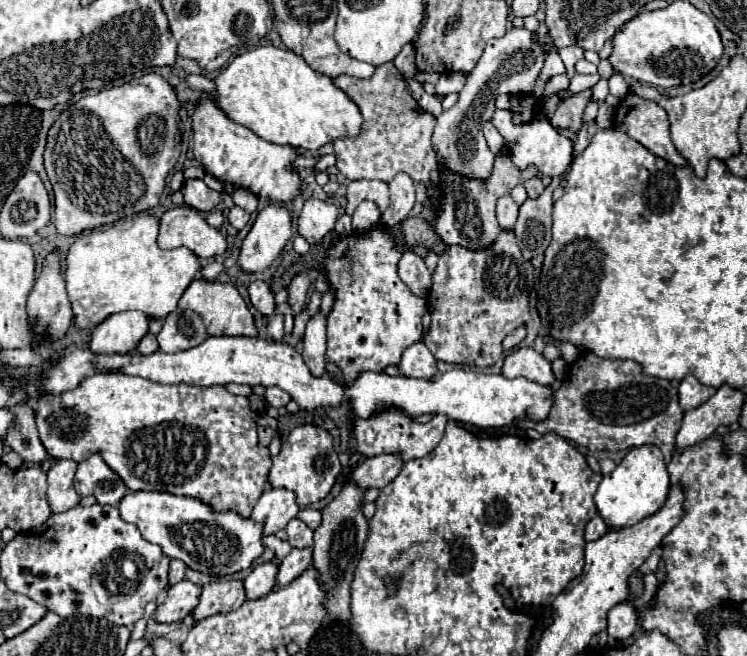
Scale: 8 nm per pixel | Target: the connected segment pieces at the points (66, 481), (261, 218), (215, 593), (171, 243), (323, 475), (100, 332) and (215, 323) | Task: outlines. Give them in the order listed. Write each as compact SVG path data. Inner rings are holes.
M56 460L48 470L48 502L54 514L66 512L80 502L80 496L74 490L76 466L78 464L72 460Z
M268 204L256 216L240 248L240 266L246 272L266 270L292 236L292 212L286 206Z
M222 580L202 586L198 606L192 610L192 620L200 622L214 614L228 614L240 608L246 600L240 580Z
M176 206L160 218L160 248L190 248L198 258L212 258L226 252L226 236L212 228L206 218L188 206Z
M300 426L290 432L286 442L282 444L280 454L272 460L272 468L268 474L268 480L274 488L288 488L296 492L296 502L298 506L308 506L314 504L322 498L326 498L342 472L338 454L332 446L332 436L316 426Z
M118 312L102 320L92 330L90 350L92 352L132 352L142 336L148 332L148 316L144 312Z
M198 278L186 288L178 306L184 310L194 310L196 314L200 314L210 336L250 336L250 338L258 336L258 330L254 326L254 316L250 314L246 302L242 300L240 292L236 290L236 286L232 286L232 284L206 282L206 280Z

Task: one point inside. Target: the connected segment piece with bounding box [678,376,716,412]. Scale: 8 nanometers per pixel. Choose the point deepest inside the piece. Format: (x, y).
(691, 393)

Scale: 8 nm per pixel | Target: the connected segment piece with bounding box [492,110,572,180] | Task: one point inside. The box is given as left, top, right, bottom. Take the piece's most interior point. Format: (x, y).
(537, 144)

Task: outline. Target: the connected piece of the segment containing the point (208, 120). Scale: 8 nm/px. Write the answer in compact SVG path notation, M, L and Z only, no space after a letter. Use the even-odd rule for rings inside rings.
M200 100L192 114L194 132L194 156L204 166L204 170L216 176L220 182L230 182L240 188L248 188L256 196L266 196L270 200L288 202L300 192L298 174L288 170L288 164L296 158L292 146L278 146L262 140L246 126L232 122L212 100Z

